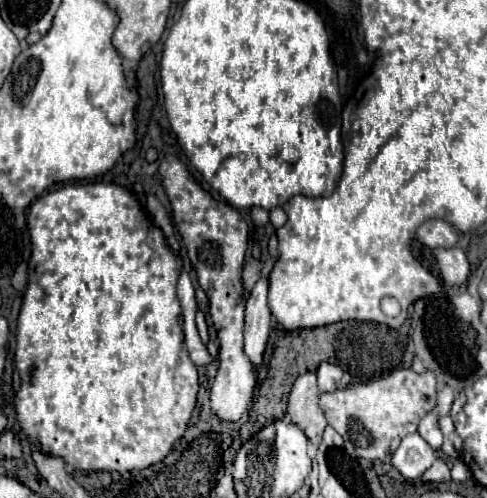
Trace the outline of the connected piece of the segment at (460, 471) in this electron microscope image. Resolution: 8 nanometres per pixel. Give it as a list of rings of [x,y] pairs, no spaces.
[[[455,460],[453,468],[451,468],[451,478],[459,480],[459,482],[471,478],[471,470],[467,468],[467,464],[463,464],[463,460]]]

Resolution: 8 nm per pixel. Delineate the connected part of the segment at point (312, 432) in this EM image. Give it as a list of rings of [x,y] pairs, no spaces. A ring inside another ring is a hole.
[[[315,372],[301,374],[289,394],[287,414],[295,426],[299,426],[311,444],[323,440],[323,430],[327,426],[323,412],[319,410],[319,388]]]

